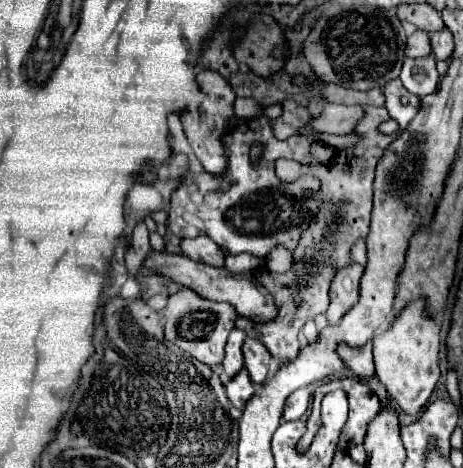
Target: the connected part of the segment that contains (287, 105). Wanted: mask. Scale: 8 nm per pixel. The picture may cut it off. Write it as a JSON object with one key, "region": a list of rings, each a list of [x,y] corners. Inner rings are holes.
{"region":[[[285,100],[283,102],[283,114],[273,120],[273,132],[279,140],[285,140],[289,136],[299,134],[299,130],[309,128],[311,112],[307,106],[297,104],[295,100]]]}

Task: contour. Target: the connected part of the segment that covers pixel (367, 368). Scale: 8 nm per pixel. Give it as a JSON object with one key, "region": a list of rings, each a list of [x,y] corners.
{"region":[[[367,344],[363,348],[347,348],[339,346],[339,356],[343,358],[347,370],[351,370],[359,378],[367,378],[373,374],[373,346]]]}

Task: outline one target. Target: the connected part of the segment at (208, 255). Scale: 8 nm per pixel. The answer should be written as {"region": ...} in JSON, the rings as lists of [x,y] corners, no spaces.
{"region":[[[207,236],[185,238],[181,242],[181,250],[183,250],[183,256],[187,256],[195,262],[203,262],[203,264],[209,264],[215,268],[223,268],[223,264],[225,264],[223,250]]]}

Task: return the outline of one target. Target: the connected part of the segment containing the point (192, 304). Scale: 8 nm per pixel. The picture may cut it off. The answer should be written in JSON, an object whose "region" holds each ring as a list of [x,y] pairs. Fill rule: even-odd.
{"region":[[[179,288],[169,296],[169,304],[163,312],[163,326],[167,340],[179,344],[187,354],[195,356],[199,362],[215,368],[223,362],[225,356],[225,344],[229,338],[229,332],[235,328],[237,312],[231,308],[231,304],[211,302],[191,288]]]}

